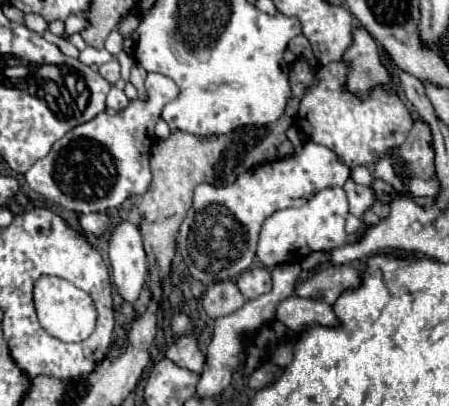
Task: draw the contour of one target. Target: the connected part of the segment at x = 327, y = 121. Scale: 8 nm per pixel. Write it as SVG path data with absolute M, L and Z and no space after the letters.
M341 61L319 67L315 79L317 83L307 87L305 95L301 97L297 113L297 127L309 141L329 147L351 169L357 165L375 163L387 151L405 141L413 121L409 109L397 95L383 91L383 87L377 87L365 101L347 93L343 89L347 81L347 65Z

